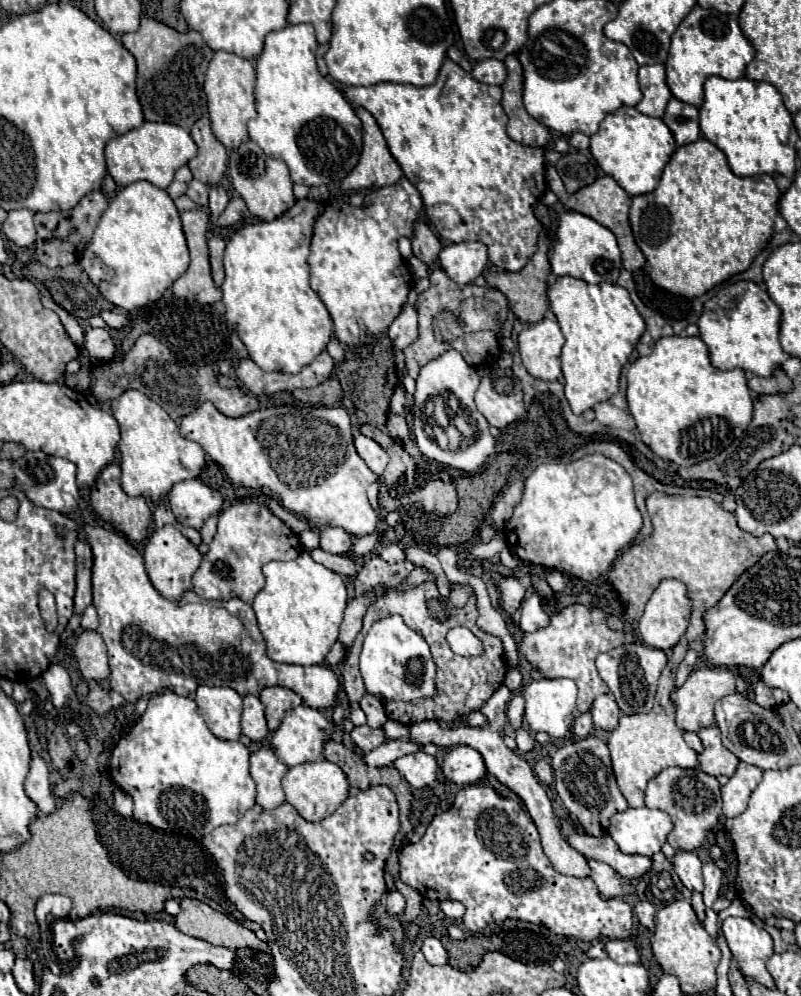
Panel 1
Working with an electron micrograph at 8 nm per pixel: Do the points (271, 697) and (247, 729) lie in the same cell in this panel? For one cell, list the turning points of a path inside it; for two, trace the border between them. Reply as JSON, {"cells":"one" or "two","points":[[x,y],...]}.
{"cells":"two","points":[[259,696],[260,701],[262,701],[265,707],[265,718],[267,721],[268,729],[272,733]]}

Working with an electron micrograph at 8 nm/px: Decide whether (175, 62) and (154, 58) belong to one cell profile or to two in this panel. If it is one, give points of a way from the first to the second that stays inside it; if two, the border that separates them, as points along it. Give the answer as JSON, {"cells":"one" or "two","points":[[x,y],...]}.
{"cells":"one","points":[[164,60]]}

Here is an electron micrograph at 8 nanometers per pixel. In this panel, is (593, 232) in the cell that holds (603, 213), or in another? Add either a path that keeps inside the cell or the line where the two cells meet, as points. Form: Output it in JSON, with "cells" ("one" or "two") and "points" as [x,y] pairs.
{"cells":"two","points":[[574,210],[594,218],[594,221],[597,221],[600,225],[605,225],[608,229],[613,230],[614,235],[617,237],[618,246]]}

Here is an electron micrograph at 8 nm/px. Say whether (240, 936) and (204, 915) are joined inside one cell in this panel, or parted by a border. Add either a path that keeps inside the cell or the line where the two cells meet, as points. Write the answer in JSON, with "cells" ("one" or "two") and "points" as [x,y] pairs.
{"cells":"one","points":[[219,927]]}

